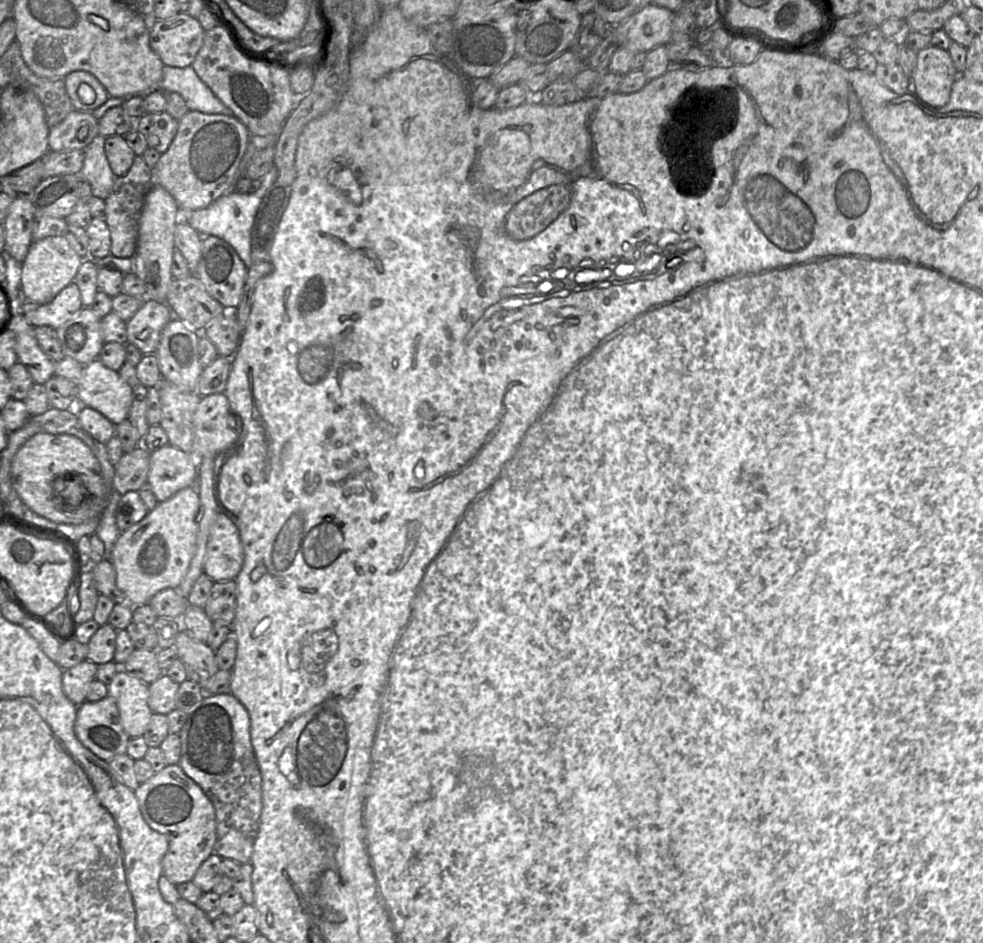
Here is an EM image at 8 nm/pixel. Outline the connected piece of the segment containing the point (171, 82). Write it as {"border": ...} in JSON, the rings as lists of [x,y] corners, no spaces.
{"border":[[[192,65],[184,68],[164,66],[156,91],[180,94],[190,111],[232,115],[230,109],[198,77]]]}

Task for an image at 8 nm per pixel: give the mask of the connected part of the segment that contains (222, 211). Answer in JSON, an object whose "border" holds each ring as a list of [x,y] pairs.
{"border":[[[272,166],[260,179],[261,186],[253,194],[239,194],[229,191],[210,206],[192,212],[181,211],[181,221],[186,221],[201,236],[216,236],[229,243],[237,252],[247,269],[251,267],[251,228],[259,204],[277,178],[277,168]]]}

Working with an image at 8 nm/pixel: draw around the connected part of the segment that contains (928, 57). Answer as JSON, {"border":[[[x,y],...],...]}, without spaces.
{"border":[[[929,45],[917,52],[911,90],[926,105],[941,108],[949,102],[958,76],[949,51]]]}

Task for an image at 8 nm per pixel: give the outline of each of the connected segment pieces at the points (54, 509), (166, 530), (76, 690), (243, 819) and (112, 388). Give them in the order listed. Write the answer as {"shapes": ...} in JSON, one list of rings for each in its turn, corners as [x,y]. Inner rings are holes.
{"shapes":[[[[45,432],[29,438],[15,454],[12,461],[12,488],[32,511],[59,524],[81,524],[91,518],[100,518],[109,502],[110,493],[98,459],[80,438]],[[65,476],[67,479],[81,479],[87,487],[85,498],[79,505],[64,503],[53,490],[53,481]]],[[[195,486],[159,502],[147,515],[119,534],[110,554],[116,583],[131,606],[148,604],[159,591],[180,585],[193,557],[198,533],[200,498]]],[[[85,659],[62,671],[62,689],[66,697],[75,705],[86,701],[88,688],[96,679],[98,665]]],[[[230,692],[205,694],[178,733],[181,757],[178,765],[197,783],[212,802],[216,815],[214,853],[239,864],[250,863],[262,814],[262,777],[250,735],[250,717],[245,706]]],[[[99,358],[84,366],[83,377],[78,384],[78,407],[91,407],[118,425],[129,417],[132,401],[133,388],[121,377],[118,371],[105,366]]]]}

